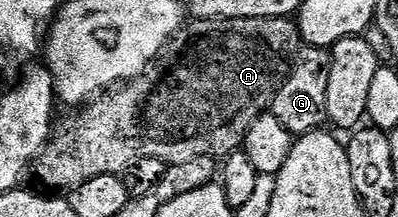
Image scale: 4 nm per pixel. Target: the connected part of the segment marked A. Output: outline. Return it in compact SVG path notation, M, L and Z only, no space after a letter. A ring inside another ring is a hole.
M266 16L265 18L225 18L224 20L204 20L195 18L186 25L187 32L187 64L183 61L183 56L179 52L167 50L162 53L157 67L163 73L159 76L159 81L155 84L154 71L148 70L142 76L137 76L133 80L128 80L122 86L112 87L104 91L98 98L92 99L86 106L80 107L76 116L67 116L63 121L54 125L51 139L43 147L43 153L33 165L33 176L44 184L44 189L59 190L64 188L70 190L89 182L89 178L97 178L101 174L120 175L127 171L127 167L137 158L161 158L168 166L189 162L193 158L202 156L214 156L216 158L226 158L233 152L240 151L243 147L243 139L249 134L249 126L257 122L259 116L264 115L270 109L271 103L275 100L275 95L279 87L287 80L287 75L291 73L291 65L295 63L295 57L299 54L301 47L301 37L299 35L299 25L294 19L286 16Z

